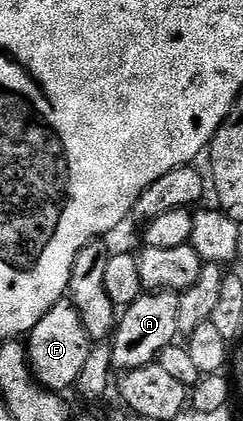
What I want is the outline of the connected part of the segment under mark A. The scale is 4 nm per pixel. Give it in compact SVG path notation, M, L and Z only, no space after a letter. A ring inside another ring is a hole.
M158 291L156 293L143 293L137 300L120 312L116 328L111 336L113 348L113 366L118 372L134 371L143 365L154 362L157 355L168 347L174 346L178 338L177 322L179 321L179 301L172 291Z

